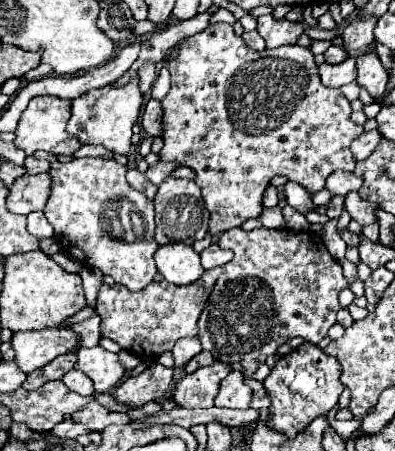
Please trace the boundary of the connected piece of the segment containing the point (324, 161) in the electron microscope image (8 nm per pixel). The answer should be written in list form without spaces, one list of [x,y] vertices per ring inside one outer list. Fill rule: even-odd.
[[[213,23],[201,35],[181,41],[179,55],[167,63],[167,69],[171,73],[171,91],[161,101],[165,147],[159,157],[187,165],[197,173],[195,181],[211,213],[211,237],[259,217],[263,211],[263,193],[275,175],[285,175],[313,195],[325,187],[325,179],[333,171],[355,169],[349,145],[363,133],[363,127],[349,119],[351,105],[339,89],[321,87],[319,69],[307,47],[289,45],[257,53],[233,33],[231,25]]]

